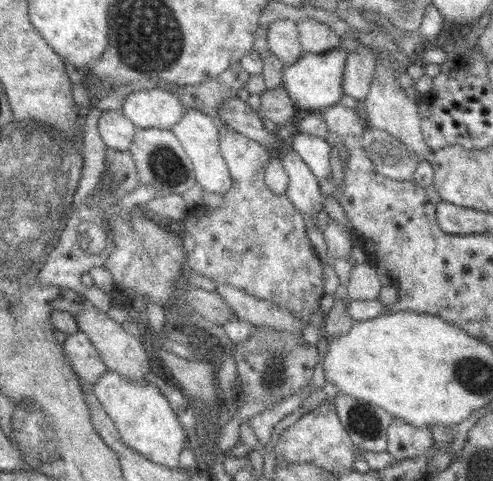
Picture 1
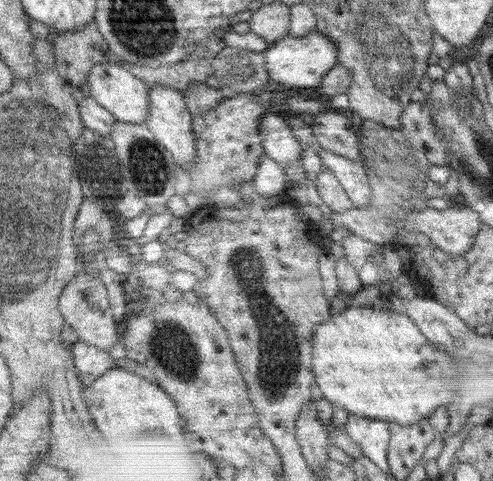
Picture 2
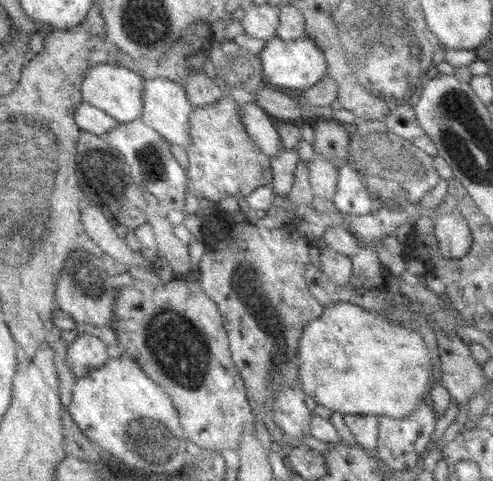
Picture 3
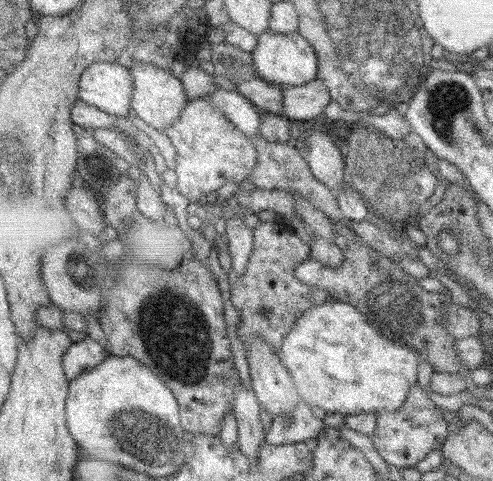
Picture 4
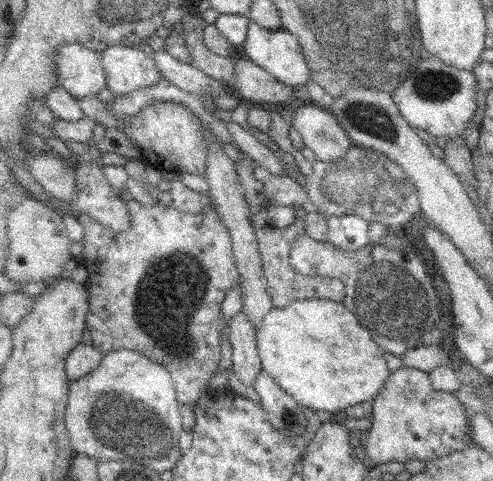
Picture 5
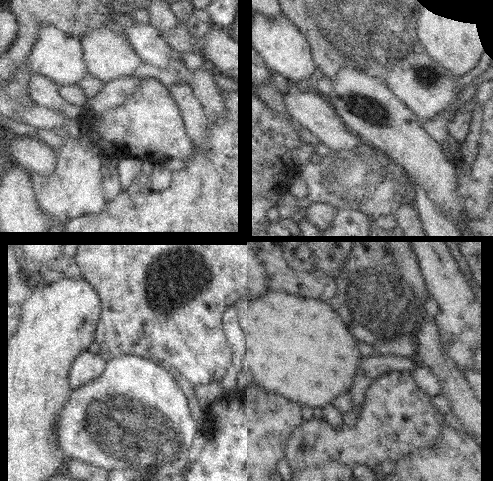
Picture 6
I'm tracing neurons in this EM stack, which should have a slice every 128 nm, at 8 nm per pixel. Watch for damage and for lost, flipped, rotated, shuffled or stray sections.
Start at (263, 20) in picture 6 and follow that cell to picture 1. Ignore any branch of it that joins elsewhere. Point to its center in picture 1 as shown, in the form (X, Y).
(317, 81)

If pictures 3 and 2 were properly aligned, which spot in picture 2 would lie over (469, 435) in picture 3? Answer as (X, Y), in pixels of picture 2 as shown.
(470, 439)

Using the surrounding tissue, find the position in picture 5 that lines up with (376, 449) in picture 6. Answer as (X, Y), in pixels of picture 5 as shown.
(391, 449)

